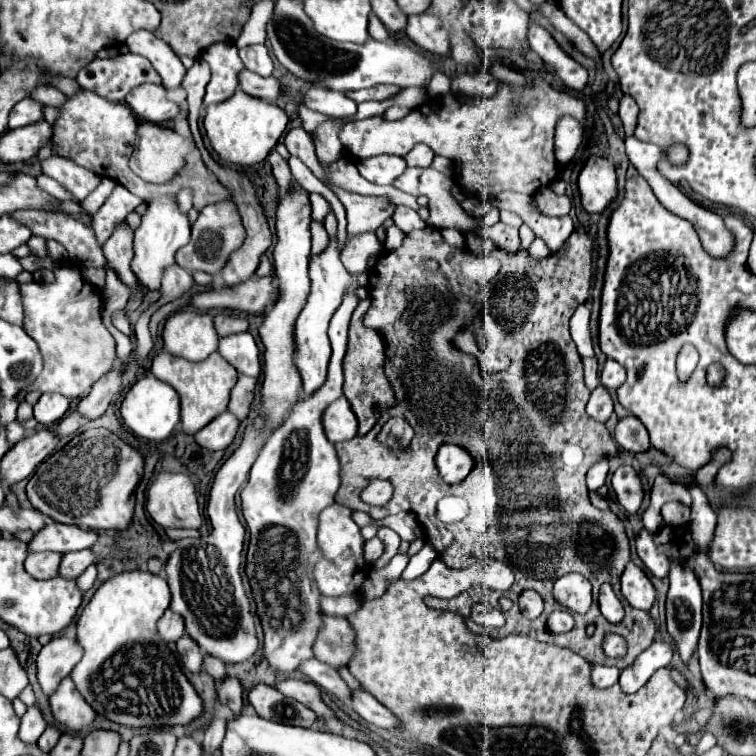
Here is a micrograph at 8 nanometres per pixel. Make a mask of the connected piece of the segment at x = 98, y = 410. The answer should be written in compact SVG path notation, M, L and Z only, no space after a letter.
M113 369L111 375L105 375L105 379L99 379L91 389L91 393L79 401L75 413L85 417L87 421L101 417L111 405L113 397L119 395L119 391L123 389L123 379L125 379L123 373L119 369Z

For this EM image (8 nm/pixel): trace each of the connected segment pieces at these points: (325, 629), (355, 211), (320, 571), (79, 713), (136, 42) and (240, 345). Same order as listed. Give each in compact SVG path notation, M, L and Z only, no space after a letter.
M321 615L321 631L313 643L313 653L317 659L331 667L341 667L349 663L355 649L355 633L351 631L345 617Z
M325 183L325 185L339 197L339 201L343 203L343 207L347 211L345 247L353 237L375 231L393 213L393 203L389 203L387 197L365 197L365 195L349 193L349 191L329 185L329 183Z
M329 505L319 515L319 533L317 545L321 549L321 559L313 569L313 579L321 591L321 595L329 597L343 597L343 595L359 595L363 591L363 583L369 575L369 563L363 555L365 539L361 529L351 519L351 509L343 505Z
M71 677L63 679L57 691L49 697L53 719L73 733L87 733L95 723L95 711L75 691Z
M135 31L127 37L125 43L131 53L143 55L153 63L153 67L161 75L161 81L165 87L175 89L183 83L187 69L183 67L181 59L171 51L171 47L167 43L157 39L151 31Z
M233 333L219 339L219 353L243 375L259 377L261 359L259 349L251 333Z

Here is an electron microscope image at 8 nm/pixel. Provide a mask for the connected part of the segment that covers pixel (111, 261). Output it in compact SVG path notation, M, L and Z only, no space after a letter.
M125 223L119 225L115 229L115 235L111 235L111 239L103 245L103 255L107 259L107 267L113 269L119 275L119 279L123 281L123 285L127 285L127 289L133 295L145 291L141 287L139 279L135 277L135 273L131 271L131 261L133 261L133 231L127 231Z

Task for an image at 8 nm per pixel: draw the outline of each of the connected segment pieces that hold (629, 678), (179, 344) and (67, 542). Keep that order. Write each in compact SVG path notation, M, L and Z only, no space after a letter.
M657 641L651 647L647 647L641 655L635 657L635 661L629 667L625 667L621 671L621 677L619 677L621 691L623 693L639 691L651 679L651 675L657 669L669 665L669 661L673 657L673 651L675 651L673 645L663 643L663 641Z
M185 307L169 315L163 329L163 349L173 355L181 355L183 359L189 359L189 361L207 359L213 351L217 351L217 339L219 337L213 327L213 313L203 313L193 307Z
M49 521L29 543L29 553L33 551L57 551L57 553L69 553L69 551L81 551L91 547L99 535L89 529L61 525L55 521Z

